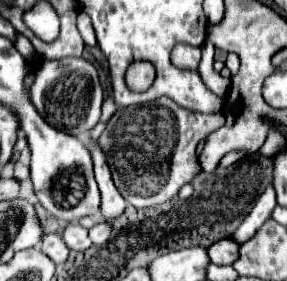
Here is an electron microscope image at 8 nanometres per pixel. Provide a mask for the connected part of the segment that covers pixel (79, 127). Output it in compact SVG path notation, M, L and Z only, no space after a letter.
M65 57L65 59L53 59L43 61L37 67L35 81L29 91L29 99L35 105L37 113L55 129L71 133L71 135L83 135L87 133L101 115L101 103L103 103L103 89L99 83L97 69L83 57Z

